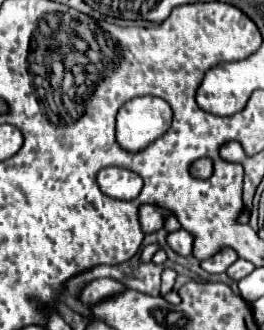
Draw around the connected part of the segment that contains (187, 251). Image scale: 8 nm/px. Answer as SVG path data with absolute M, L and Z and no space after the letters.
M179 229L175 233L169 233L167 243L179 255L191 255L191 251L193 251L193 235L189 231L185 231L185 229Z

